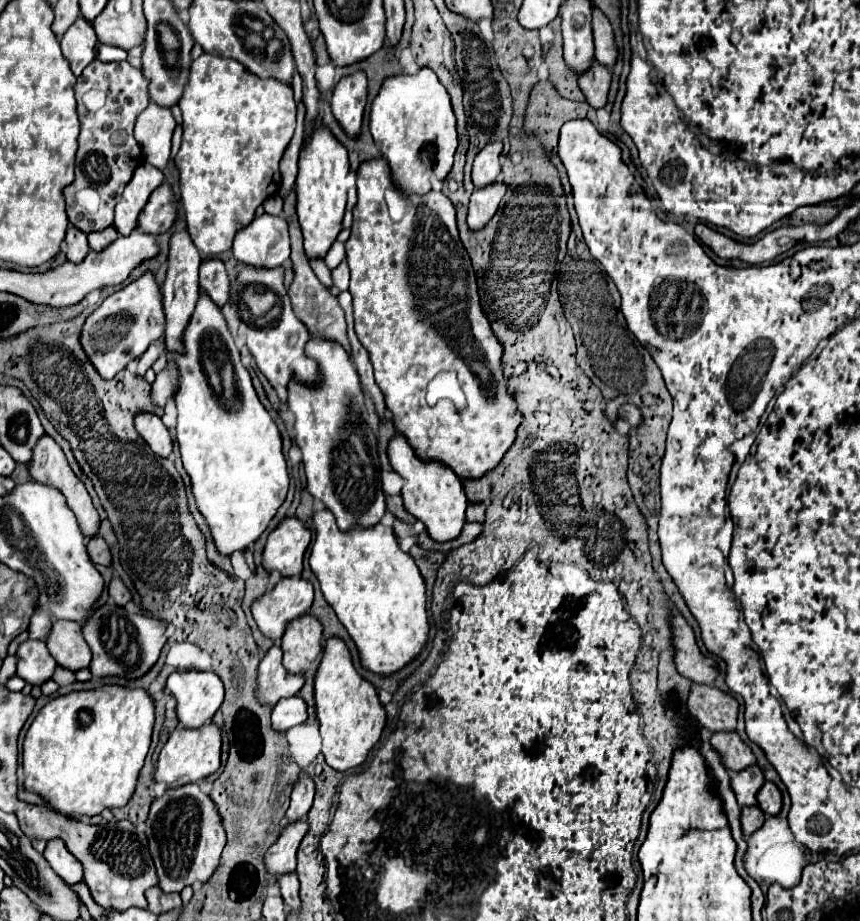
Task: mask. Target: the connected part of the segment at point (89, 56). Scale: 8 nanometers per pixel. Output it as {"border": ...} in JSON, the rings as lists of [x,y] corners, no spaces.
{"border":[[[77,18],[61,38],[63,56],[69,60],[71,72],[75,76],[79,76],[83,68],[95,60],[95,46],[97,36],[93,32],[93,26],[87,20]]]}

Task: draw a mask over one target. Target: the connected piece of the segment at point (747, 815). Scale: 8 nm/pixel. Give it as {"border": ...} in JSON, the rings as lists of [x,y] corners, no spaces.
{"border":[[[757,806],[741,808],[741,828],[743,828],[745,838],[751,836],[755,830],[759,830],[759,826],[763,826],[763,822],[765,822],[765,814]]]}

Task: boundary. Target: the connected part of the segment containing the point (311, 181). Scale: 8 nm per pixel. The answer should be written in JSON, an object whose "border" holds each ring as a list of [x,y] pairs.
{"border":[[[321,124],[311,134],[311,140],[299,154],[299,174],[297,174],[297,216],[305,238],[307,258],[325,258],[333,246],[337,234],[343,230],[343,214],[347,200],[347,174],[349,160],[347,150],[333,138]]]}

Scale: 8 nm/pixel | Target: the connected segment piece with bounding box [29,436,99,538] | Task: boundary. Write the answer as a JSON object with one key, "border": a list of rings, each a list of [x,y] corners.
{"border":[[[43,436],[43,438],[37,442],[33,454],[35,454],[35,456],[33,456],[33,464],[31,464],[31,468],[29,468],[31,476],[33,476],[35,480],[39,480],[41,484],[51,484],[53,488],[59,488],[59,492],[67,498],[67,506],[69,506],[69,508],[73,510],[73,514],[77,516],[79,526],[81,526],[81,532],[85,534],[85,538],[97,536],[97,532],[99,532],[99,514],[97,514],[97,510],[95,510],[95,506],[93,506],[93,502],[91,502],[89,492],[85,490],[83,482],[81,482],[81,480],[73,474],[73,470],[69,468],[67,460],[65,460],[65,454],[63,454],[63,450],[59,448],[59,444],[57,444],[53,438]]]}

